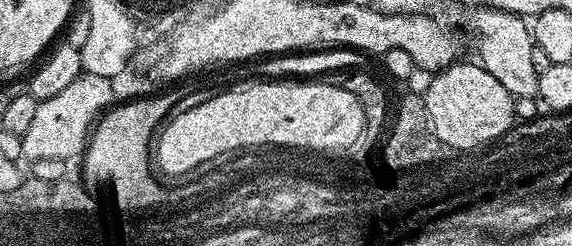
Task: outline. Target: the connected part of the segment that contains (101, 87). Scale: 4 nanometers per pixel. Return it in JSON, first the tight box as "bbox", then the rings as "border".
{"bbox":[21,72,113,163],"border":[[[82,72],[77,79],[73,79],[73,83],[69,83],[69,87],[65,87],[65,91],[53,95],[53,99],[38,102],[33,123],[21,136],[23,157],[28,162],[57,159],[66,163],[72,160],[71,157],[78,158],[86,150],[93,126],[112,104],[111,85],[113,81],[110,77]]]}

